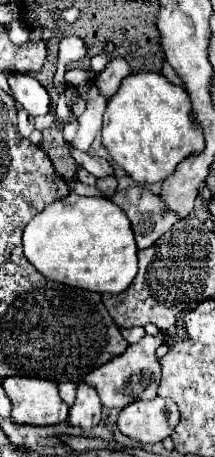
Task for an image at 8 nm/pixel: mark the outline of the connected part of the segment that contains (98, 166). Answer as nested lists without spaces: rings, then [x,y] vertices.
[[[72,148],[72,156],[76,160],[78,166],[82,166],[84,170],[88,170],[90,174],[94,174],[96,178],[104,178],[104,176],[110,176],[114,174],[112,166],[104,160],[104,158],[96,158],[96,156],[90,156],[86,152],[80,152],[76,148]]]

